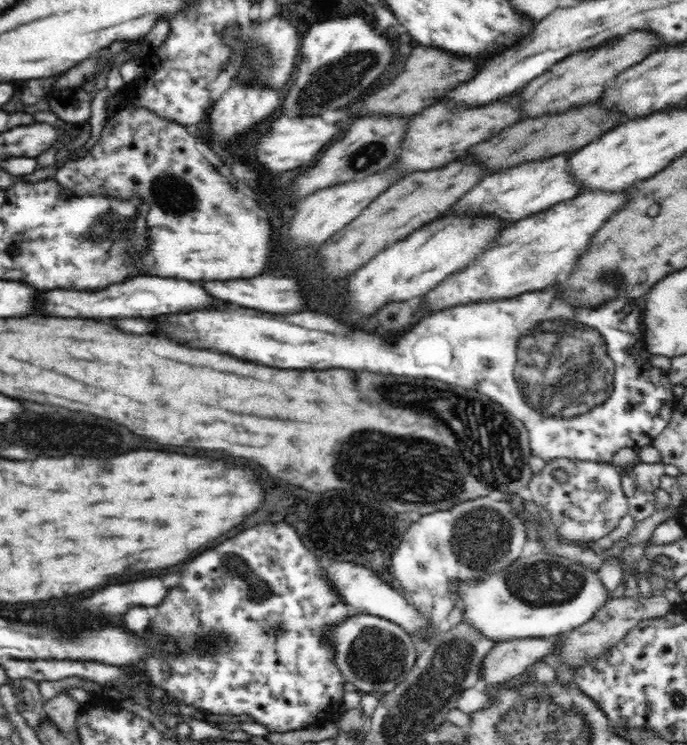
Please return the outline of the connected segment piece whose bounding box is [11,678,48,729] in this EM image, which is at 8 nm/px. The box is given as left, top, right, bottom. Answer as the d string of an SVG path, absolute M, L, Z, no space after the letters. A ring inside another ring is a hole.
M20 678L12 682L12 690L18 697L18 711L26 719L28 725L33 729L42 724L42 720L47 720L44 710L45 701L38 690L39 682L32 679Z

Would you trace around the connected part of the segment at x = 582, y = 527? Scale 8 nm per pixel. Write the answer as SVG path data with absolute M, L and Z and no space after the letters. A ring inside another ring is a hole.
M566 457L555 458L544 463L539 473L533 473L527 484L532 500L542 504L548 510L551 522L561 534L569 540L600 540L614 528L618 528L620 520L628 514L628 498L625 498L624 489L621 487L621 474L612 463L598 463L588 460L568 459ZM563 468L568 474L566 482L560 483L552 476L552 471Z

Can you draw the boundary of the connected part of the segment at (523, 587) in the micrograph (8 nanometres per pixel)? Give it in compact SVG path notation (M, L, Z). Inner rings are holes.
M554 553L525 554L480 580L454 580L449 584L449 592L460 596L464 618L471 626L485 638L498 643L524 638L555 638L560 633L568 634L590 620L606 600L610 599L598 576L598 570L592 571Z

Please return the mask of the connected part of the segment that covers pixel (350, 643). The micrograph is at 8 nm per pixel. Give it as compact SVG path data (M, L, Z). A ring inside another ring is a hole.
M372 613L350 616L348 620L330 626L326 630L326 636L334 642L336 667L339 668L341 676L354 684L357 691L364 690L364 693L375 695L394 690L414 667L421 651L412 635L406 634L399 624Z

